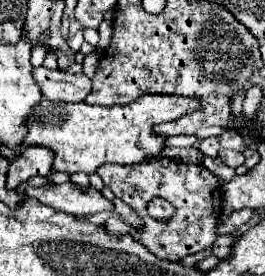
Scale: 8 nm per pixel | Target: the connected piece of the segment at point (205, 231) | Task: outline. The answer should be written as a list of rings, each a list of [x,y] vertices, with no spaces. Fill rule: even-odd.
[[[153,160],[149,164],[139,162],[139,164],[129,164],[129,166],[103,164],[97,170],[97,174],[105,182],[105,186],[111,188],[111,192],[117,198],[127,202],[145,222],[143,230],[135,230],[135,228],[123,224],[123,220],[119,216],[111,216],[105,222],[105,228],[113,236],[129,234],[129,236],[133,236],[133,240],[139,240],[145,248],[151,250],[151,254],[155,254],[161,260],[181,260],[187,254],[195,254],[195,252],[203,252],[203,250],[211,248],[213,242],[217,240],[215,226],[217,226],[219,212],[211,212],[211,196],[215,191],[220,192],[218,189],[220,181],[205,166],[183,164],[177,160]],[[155,196],[165,198],[175,206],[175,216],[169,222],[153,220],[147,214],[147,202],[151,202]]]

